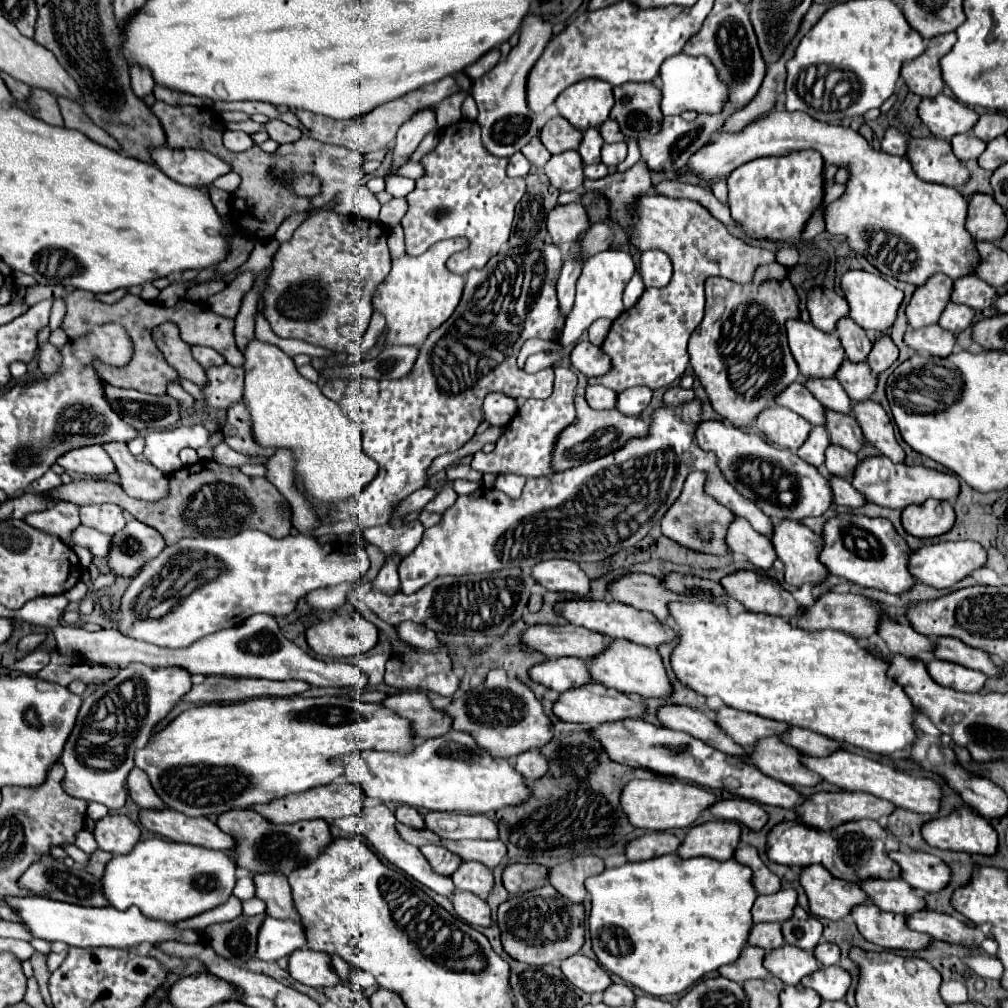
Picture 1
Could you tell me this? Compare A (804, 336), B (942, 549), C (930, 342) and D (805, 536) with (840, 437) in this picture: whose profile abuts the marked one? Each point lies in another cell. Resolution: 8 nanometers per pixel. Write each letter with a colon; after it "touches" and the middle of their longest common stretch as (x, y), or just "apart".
A: apart
B: apart
C: apart
D: apart

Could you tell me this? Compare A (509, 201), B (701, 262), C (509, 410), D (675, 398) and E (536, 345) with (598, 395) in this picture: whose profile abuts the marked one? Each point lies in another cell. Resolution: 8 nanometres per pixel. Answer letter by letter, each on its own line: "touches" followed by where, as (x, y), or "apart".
A: apart
B: touches (605, 386)
C: apart
D: apart
E: apart

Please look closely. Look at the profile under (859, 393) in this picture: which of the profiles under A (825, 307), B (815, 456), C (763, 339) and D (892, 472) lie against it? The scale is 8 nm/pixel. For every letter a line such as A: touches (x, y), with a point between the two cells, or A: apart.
A: apart
B: apart
C: apart
D: apart

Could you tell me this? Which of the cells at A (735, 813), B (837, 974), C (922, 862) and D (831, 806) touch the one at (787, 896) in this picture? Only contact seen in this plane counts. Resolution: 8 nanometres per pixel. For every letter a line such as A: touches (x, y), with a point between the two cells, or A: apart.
A: apart
B: apart
C: apart
D: apart

